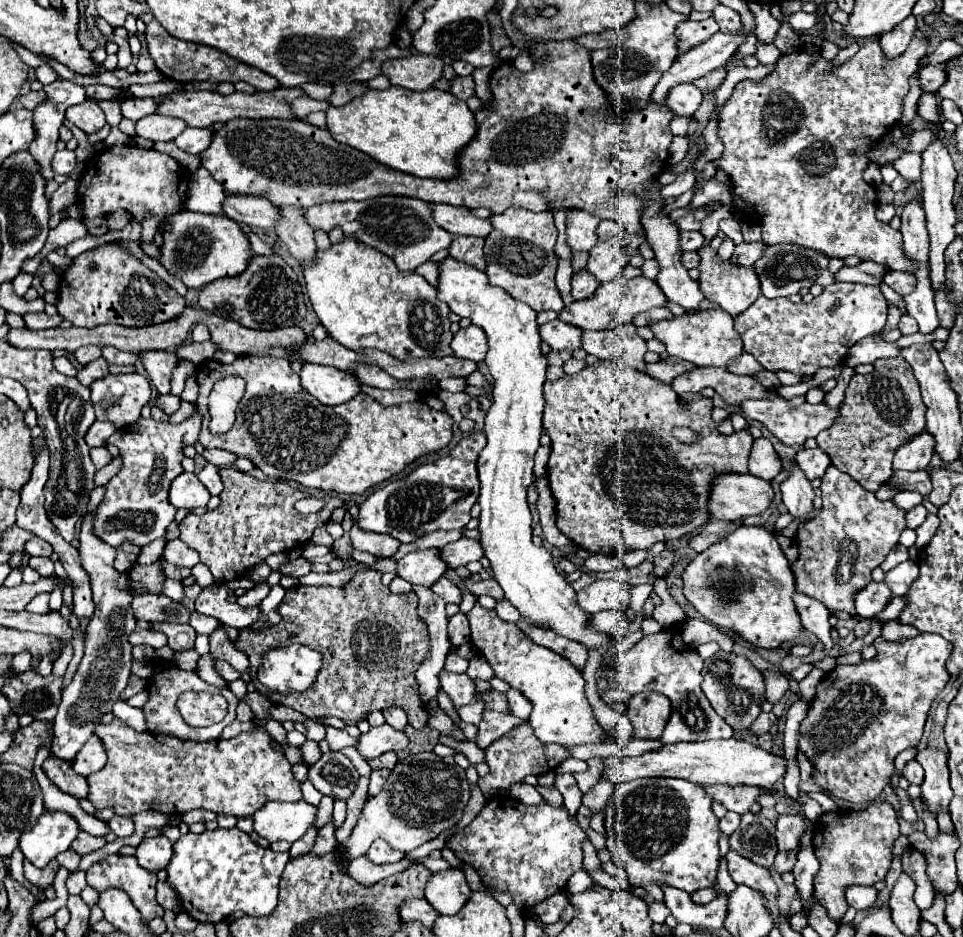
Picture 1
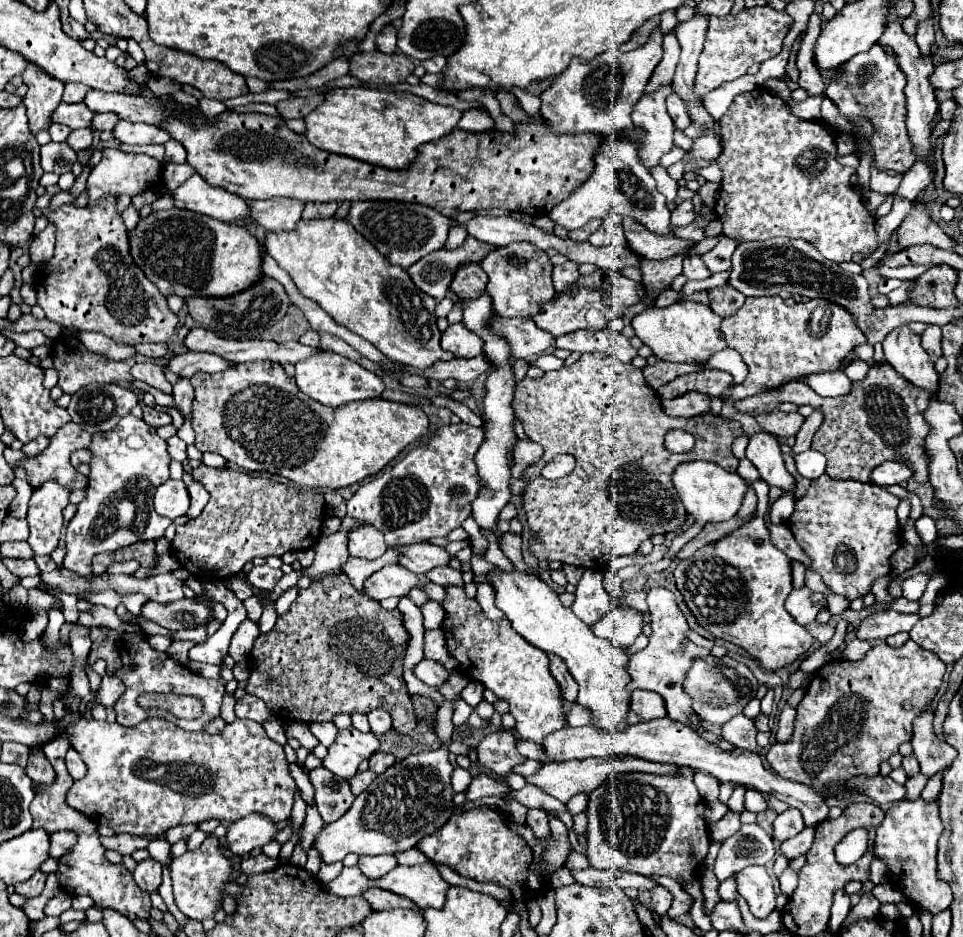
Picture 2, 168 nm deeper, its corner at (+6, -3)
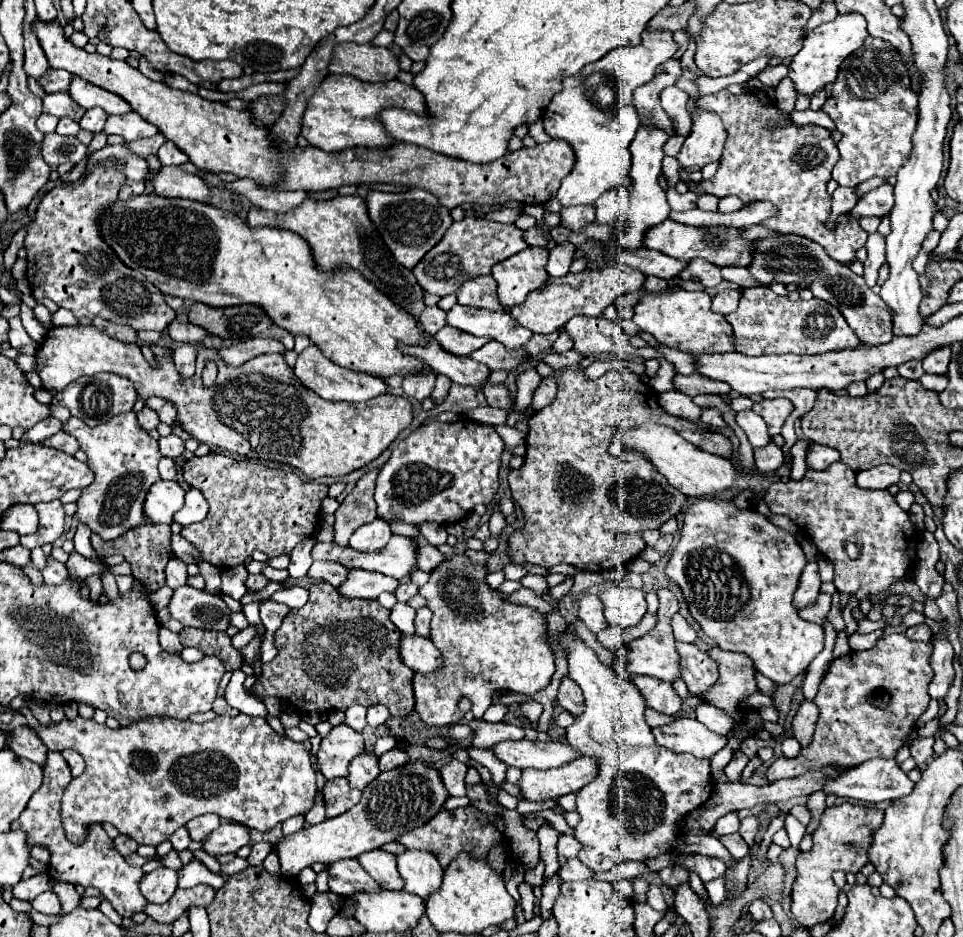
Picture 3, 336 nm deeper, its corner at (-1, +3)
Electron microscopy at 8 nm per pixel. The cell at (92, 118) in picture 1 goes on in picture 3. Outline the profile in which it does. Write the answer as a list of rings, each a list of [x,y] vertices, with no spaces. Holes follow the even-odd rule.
[[[56,92],[56,94],[48,94],[44,96],[44,112],[54,114],[58,118],[62,116],[70,116],[72,120],[80,120],[84,116],[84,108],[80,108],[72,96],[68,96],[68,92]]]

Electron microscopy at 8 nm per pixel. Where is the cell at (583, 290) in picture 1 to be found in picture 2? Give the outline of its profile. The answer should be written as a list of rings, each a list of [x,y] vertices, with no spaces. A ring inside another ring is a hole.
[[[565,262],[565,264],[559,264],[559,266],[553,266],[553,284],[555,284],[557,292],[563,292],[571,284],[577,282],[577,278],[579,278],[577,266],[579,264],[575,264],[575,262]]]

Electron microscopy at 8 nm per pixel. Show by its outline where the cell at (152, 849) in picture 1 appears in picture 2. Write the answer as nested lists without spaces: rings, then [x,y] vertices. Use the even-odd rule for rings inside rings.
[[[149,858],[149,860],[137,864],[137,868],[135,868],[135,872],[133,872],[133,880],[135,880],[135,884],[137,884],[141,890],[153,894],[153,892],[157,892],[159,886],[161,886],[161,874],[163,874],[161,864],[155,862],[153,858]]]

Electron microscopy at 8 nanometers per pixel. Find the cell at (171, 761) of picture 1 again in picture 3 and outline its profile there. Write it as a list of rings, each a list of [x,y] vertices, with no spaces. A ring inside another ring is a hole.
[[[238,714],[236,718],[216,716],[206,724],[152,716],[118,730],[98,724],[92,718],[84,720],[82,716],[76,716],[74,720],[38,724],[36,734],[46,748],[72,748],[86,760],[84,774],[74,778],[62,796],[62,822],[66,836],[72,842],[82,842],[78,840],[78,828],[96,820],[114,824],[120,834],[134,838],[138,844],[158,846],[180,826],[208,812],[264,832],[290,816],[306,814],[316,796],[316,772],[310,766],[308,750],[272,730],[264,718],[248,714]]]

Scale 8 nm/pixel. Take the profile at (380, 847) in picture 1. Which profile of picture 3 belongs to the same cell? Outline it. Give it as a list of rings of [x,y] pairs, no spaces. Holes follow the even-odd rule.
[[[372,850],[364,852],[364,856],[358,856],[358,862],[362,868],[386,890],[402,890],[404,882],[398,876],[396,870],[396,856],[384,850]]]

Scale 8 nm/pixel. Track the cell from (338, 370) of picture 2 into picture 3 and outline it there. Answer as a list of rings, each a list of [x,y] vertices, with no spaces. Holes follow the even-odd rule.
[[[314,344],[308,346],[306,350],[302,350],[298,354],[296,366],[294,366],[294,374],[316,394],[320,394],[324,400],[332,400],[332,402],[340,402],[340,400],[348,400],[348,402],[362,402],[362,400],[370,400],[376,398],[380,394],[384,394],[388,390],[386,382],[378,376],[370,376],[366,372],[356,372],[356,370],[348,370],[342,368],[338,364],[334,364],[332,360],[326,360],[324,352],[320,352],[320,348],[316,348]]]

